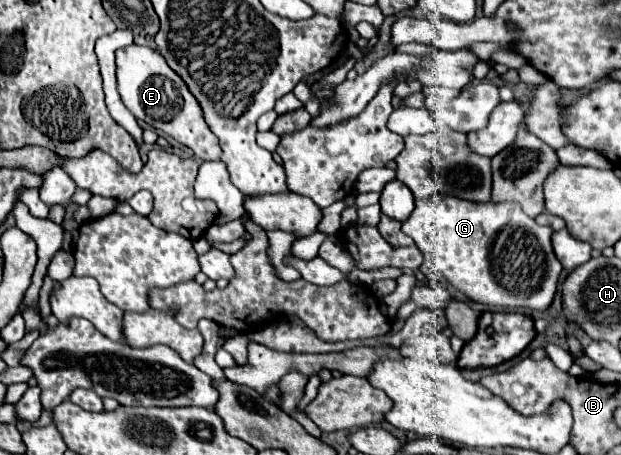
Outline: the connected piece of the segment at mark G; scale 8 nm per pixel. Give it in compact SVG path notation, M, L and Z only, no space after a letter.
M432 195L428 199L416 199L416 209L412 217L402 223L402 231L414 239L424 257L432 259L434 271L444 275L450 285L472 301L502 307L532 307L540 311L546 311L552 303L562 273L562 265L550 245L552 229L540 227L518 203L474 203L452 195Z

